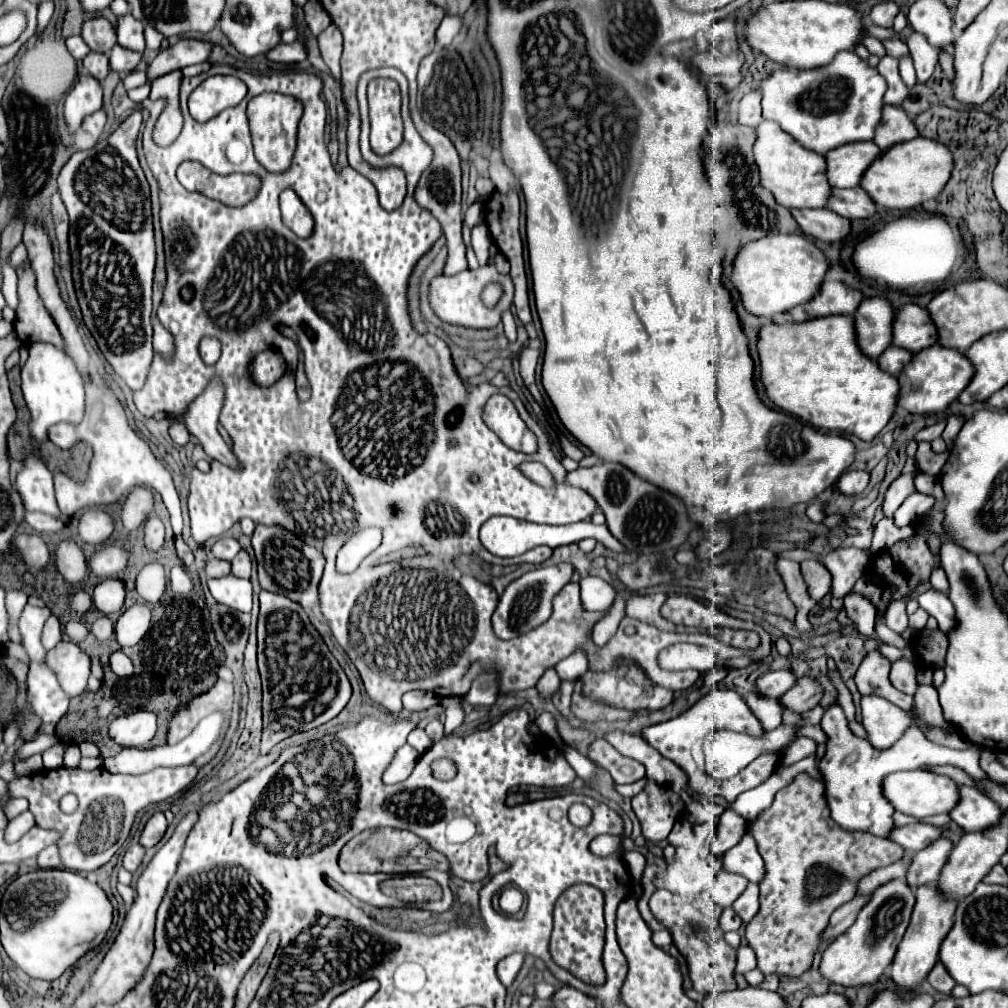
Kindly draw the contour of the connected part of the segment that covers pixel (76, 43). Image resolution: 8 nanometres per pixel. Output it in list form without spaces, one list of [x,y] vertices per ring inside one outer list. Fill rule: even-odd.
[[[69,37],[67,39],[67,47],[69,47],[69,53],[75,59],[85,59],[85,55],[89,55],[89,51],[91,51],[81,37]]]

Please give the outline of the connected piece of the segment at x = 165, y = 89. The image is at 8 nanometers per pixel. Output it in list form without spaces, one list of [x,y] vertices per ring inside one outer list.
[[[171,71],[169,75],[163,75],[151,83],[151,100],[158,100],[159,97],[172,99],[173,109],[179,105],[179,87],[181,87],[181,71]]]

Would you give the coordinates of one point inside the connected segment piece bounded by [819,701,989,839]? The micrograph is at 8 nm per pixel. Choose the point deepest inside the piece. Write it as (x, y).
(852, 770)

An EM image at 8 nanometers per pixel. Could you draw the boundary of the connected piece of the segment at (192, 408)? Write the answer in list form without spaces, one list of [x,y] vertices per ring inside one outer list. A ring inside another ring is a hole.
[[[211,379],[209,387],[189,405],[187,413],[179,417],[183,417],[187,429],[191,431],[191,435],[199,439],[201,447],[211,459],[217,459],[229,465],[231,469],[241,469],[239,459],[233,457],[231,447],[225,445],[225,441],[217,431],[223,399],[225,399],[225,389],[221,379]]]

